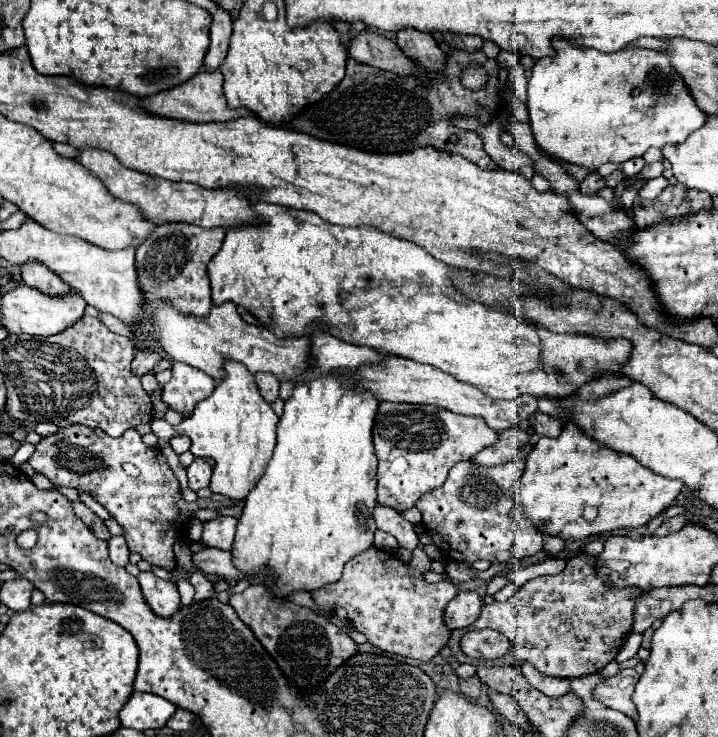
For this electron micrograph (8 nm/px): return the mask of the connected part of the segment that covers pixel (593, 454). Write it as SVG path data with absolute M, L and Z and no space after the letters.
M567 422L557 438L539 438L527 456L515 502L541 534L583 540L621 528L637 528L671 506L683 486L649 472L631 456L611 452Z

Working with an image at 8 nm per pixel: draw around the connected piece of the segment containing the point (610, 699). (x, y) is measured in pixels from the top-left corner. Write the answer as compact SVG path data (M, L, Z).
M633 668L619 670L613 678L605 678L599 686L593 688L593 698L601 702L603 706L619 710L635 720L637 710L633 708L631 694L633 694L637 680L639 680L639 674Z

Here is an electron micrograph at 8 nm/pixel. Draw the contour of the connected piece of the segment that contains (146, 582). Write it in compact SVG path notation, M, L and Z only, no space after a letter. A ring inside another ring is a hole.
M141 572L137 578L145 602L157 616L169 618L181 608L181 596L173 580L159 580L153 572Z

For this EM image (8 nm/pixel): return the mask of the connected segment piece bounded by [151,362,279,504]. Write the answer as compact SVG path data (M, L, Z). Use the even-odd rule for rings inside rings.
M225 362L225 378L217 384L213 394L197 404L191 418L183 420L177 428L169 426L165 420L151 420L153 434L159 438L173 438L173 434L183 434L191 438L193 456L207 456L215 462L211 492L231 498L233 504L239 504L247 498L247 494L257 484L259 476L263 476L265 466L275 450L275 428L277 414L271 410L261 394L257 392L253 374L247 372L245 366L237 362Z

